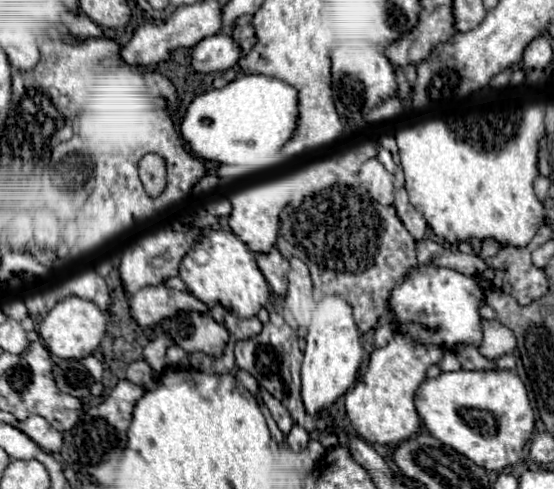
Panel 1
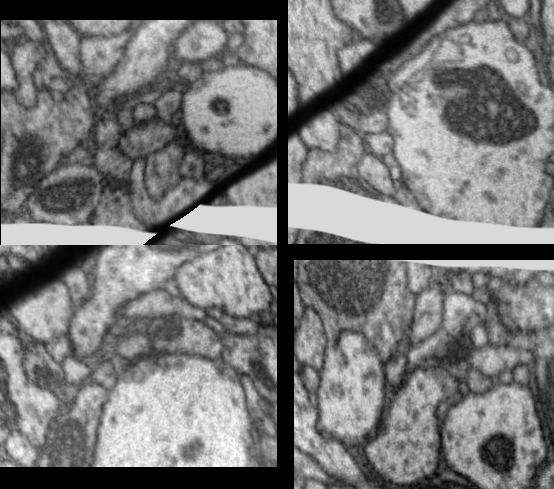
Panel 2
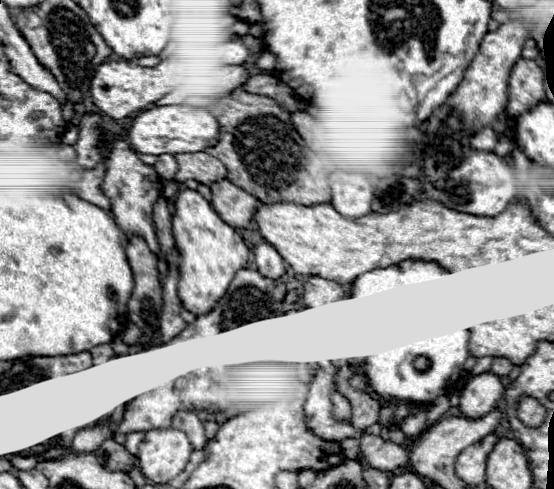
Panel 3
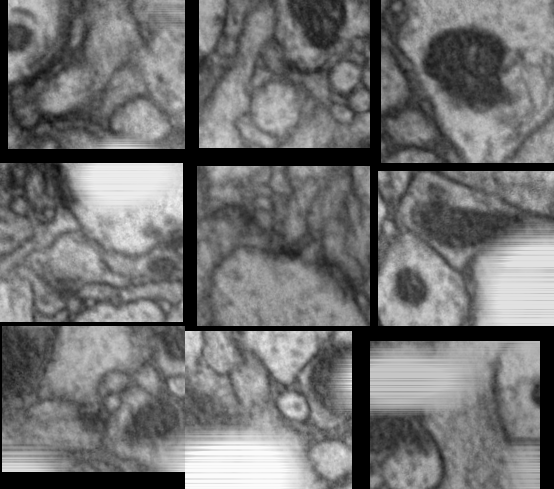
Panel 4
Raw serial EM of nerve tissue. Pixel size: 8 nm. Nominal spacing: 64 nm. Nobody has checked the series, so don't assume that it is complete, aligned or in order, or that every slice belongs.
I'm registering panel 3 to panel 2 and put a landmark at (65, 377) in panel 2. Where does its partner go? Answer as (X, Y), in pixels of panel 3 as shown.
(107, 438)

